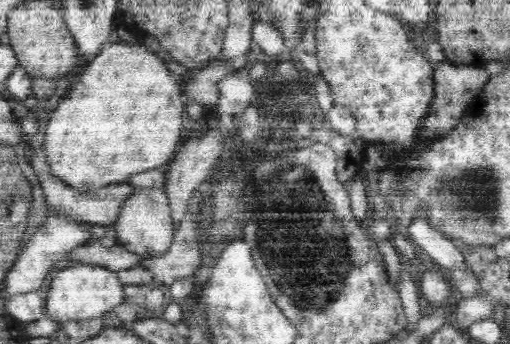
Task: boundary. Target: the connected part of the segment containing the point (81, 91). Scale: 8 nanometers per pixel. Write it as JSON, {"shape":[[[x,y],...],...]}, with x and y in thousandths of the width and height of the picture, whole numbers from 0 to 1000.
{"shape":[[[212,122],[133,276],[108,285],[112,308],[86,372],[86,456],[98,506],[145,555],[173,561],[239,532],[261,506],[322,488],[341,459],[361,401],[363,276],[325,195],[278,186],[318,180],[276,131]]]}

